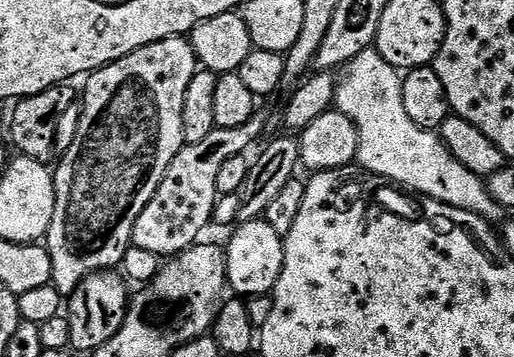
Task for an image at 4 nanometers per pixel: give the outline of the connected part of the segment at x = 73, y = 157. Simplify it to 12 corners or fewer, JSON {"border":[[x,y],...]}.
{"border":[[171,36],[83,81],[46,237],[62,297],[116,270],[198,61]]}

